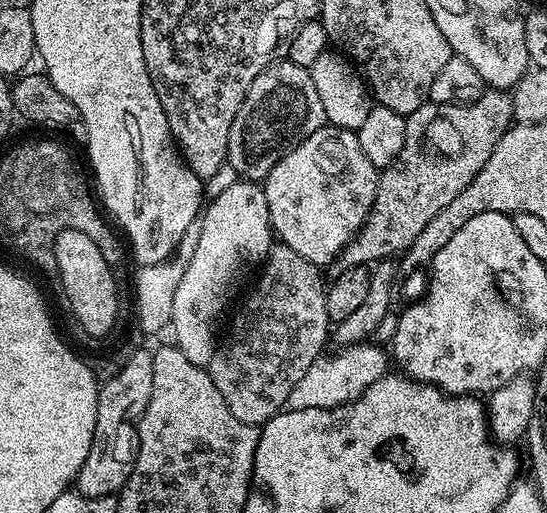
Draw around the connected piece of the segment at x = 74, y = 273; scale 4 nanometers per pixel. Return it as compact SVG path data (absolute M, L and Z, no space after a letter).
M65 229L60 231L60 235L56 235L54 254L58 268L57 280L62 280L62 293L66 296L66 301L70 304L70 309L74 312L79 327L90 337L108 336L118 321L118 285L114 282L115 270L106 262L104 255L100 255L100 247L92 239L88 239L84 231Z

